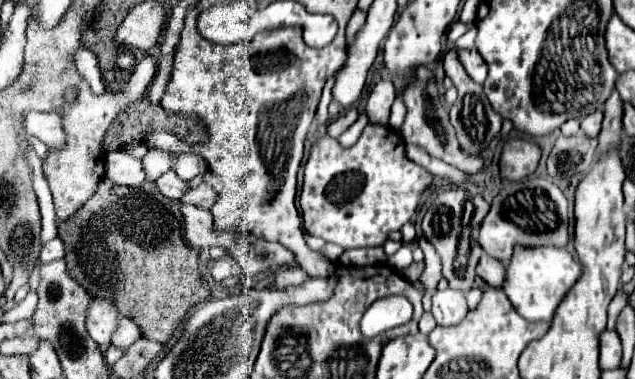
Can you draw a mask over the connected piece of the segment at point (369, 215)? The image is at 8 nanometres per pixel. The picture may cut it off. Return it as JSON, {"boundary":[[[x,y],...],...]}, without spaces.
{"boundary":[[[369,123],[353,147],[341,147],[337,139],[331,139],[327,135],[319,137],[311,145],[299,195],[299,203],[303,209],[303,227],[309,235],[321,237],[329,243],[337,243],[343,249],[381,247],[391,231],[397,231],[411,221],[417,205],[421,203],[423,191],[433,183],[433,179],[433,173],[407,159],[403,137],[399,137],[399,133],[389,125]]]}

